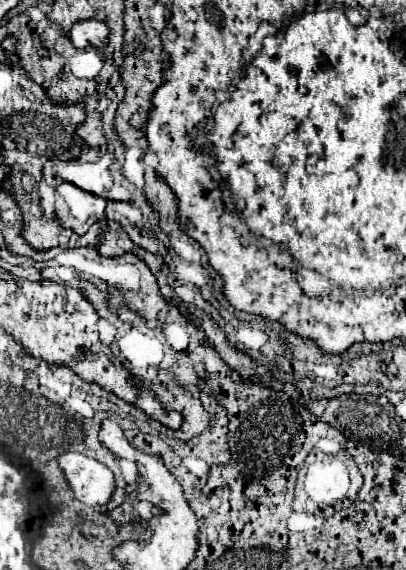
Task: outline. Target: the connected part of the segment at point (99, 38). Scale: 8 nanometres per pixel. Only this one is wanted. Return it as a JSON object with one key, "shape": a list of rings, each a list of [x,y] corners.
{"shape":[[[84,19],[70,27],[70,41],[74,47],[104,47],[108,43],[108,27],[96,19]]]}

